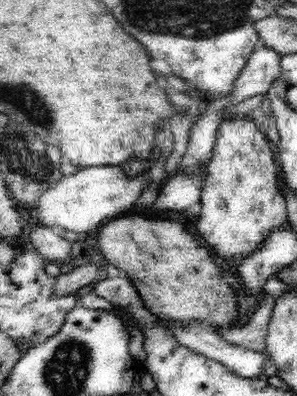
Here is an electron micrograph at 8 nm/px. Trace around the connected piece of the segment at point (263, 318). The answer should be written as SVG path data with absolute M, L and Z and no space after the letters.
M264 295L259 305L249 313L249 320L245 325L222 330L222 337L230 344L235 344L248 350L266 352L266 334L271 318L271 309L274 308L276 296Z

